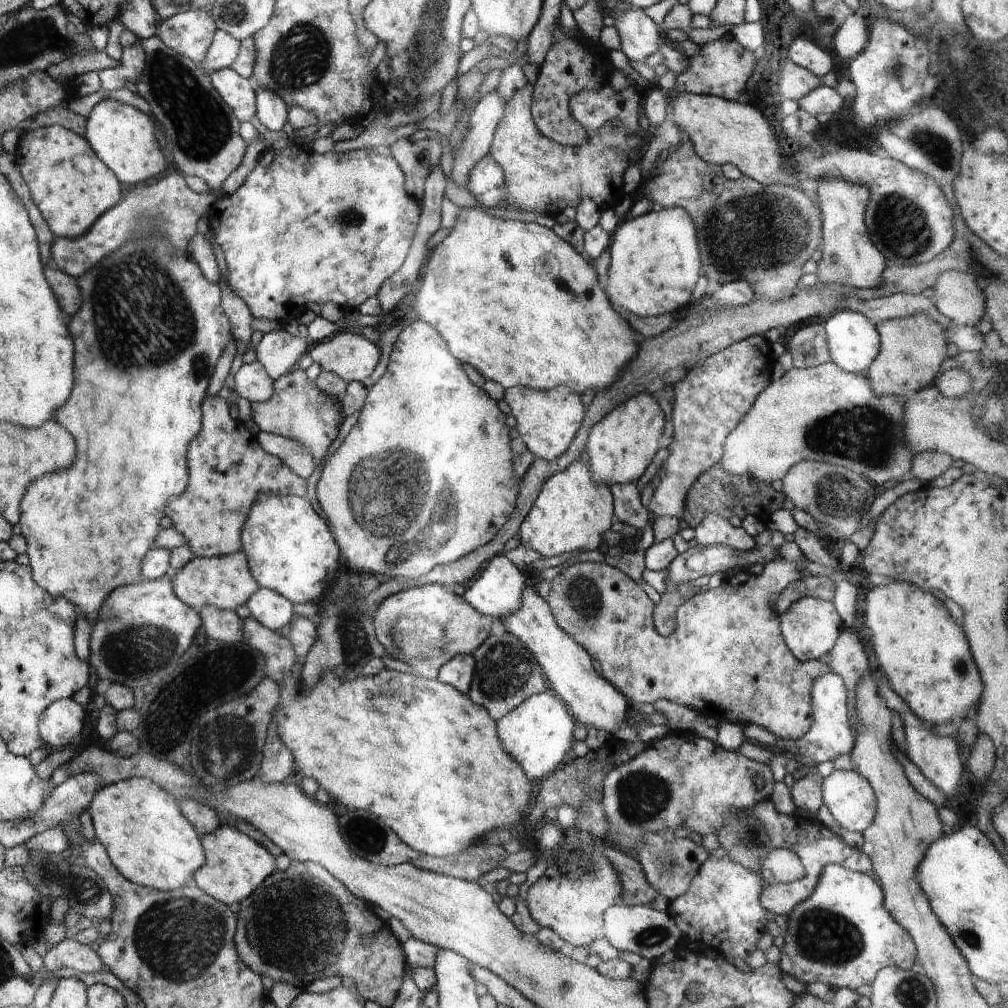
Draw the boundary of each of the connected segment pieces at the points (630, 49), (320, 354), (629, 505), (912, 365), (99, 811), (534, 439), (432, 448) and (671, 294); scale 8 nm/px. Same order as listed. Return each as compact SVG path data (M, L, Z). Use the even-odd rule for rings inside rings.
M634 6L628 10L611 12L621 38L621 50L634 64L642 64L651 54L657 52L658 41L662 38L661 26L644 13L644 9Z
M344 331L312 344L308 354L323 371L338 375L346 384L368 378L381 356L378 344Z
M637 481L616 484L610 483L613 494L613 509L615 520L624 524L644 529L650 523L648 508L640 503L640 492L636 489Z
M916 314L910 318L896 318L888 321L878 322L876 332L880 336L880 352L876 359L870 364L866 377L870 382L870 388L876 396L897 396L902 399L907 392L918 392L933 385L941 370L941 364L947 358L947 340L944 338L942 326L934 324L930 316Z
M132 777L102 786L88 811L95 838L109 853L114 866L133 883L167 891L193 878L205 861L201 837L182 814L177 798L152 779Z
M524 386L505 389L503 398L517 420L516 430L523 438L526 448L536 457L547 461L558 458L573 441L585 417L580 396L558 386L554 390L530 390Z
M418 319L414 324L411 323L402 329L393 345L386 371L378 382L368 389L356 424L324 466L316 488L318 502L320 502L326 518L330 520L330 528L340 552L346 557L348 565L352 564L354 571L361 575L365 573L383 574L390 579L398 577L417 579L430 572L435 566L454 562L465 554L470 554L484 546L502 530L508 517L514 512L521 478L518 478L514 472L513 454L510 448L510 428L506 425L506 416L500 411L497 401L466 376L463 363L450 354L446 343L435 328ZM396 506L402 506L406 510L404 516L398 516L398 512L394 512Z
M685 208L652 210L624 222L611 235L611 262L603 286L617 311L657 317L694 303L692 292L703 273L696 225Z

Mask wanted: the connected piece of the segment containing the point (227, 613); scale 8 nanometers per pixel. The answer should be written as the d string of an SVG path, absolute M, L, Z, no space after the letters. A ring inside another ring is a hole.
M202 606L198 610L202 626L210 638L222 642L244 641L242 619L234 610L224 610L215 606Z

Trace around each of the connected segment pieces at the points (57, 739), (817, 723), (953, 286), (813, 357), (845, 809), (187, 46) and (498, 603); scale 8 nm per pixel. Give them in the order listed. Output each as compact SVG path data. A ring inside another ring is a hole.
M72 697L54 701L40 720L40 733L44 745L53 748L68 746L76 740L84 728L84 705L74 701Z
M826 671L815 678L811 688L811 711L813 723L808 732L798 740L788 740L790 753L801 754L810 758L817 765L828 760L835 761L838 756L851 754L855 738L852 736L851 723L848 720L848 702L846 687L842 677L834 671Z
M942 272L936 280L934 297L936 309L960 326L976 327L986 318L985 294L976 286L976 278L966 272Z
M808 324L798 330L790 340L789 352L797 369L815 367L831 362L827 334L822 324Z
M834 769L823 779L821 795L836 822L850 832L864 832L874 820L877 807L875 792L854 769Z
M190 9L163 19L156 36L182 56L203 60L216 29L216 23L209 12Z
M506 554L496 555L489 562L488 568L482 569L481 573L468 585L461 597L480 614L501 620L507 614L518 610L522 589L531 581L531 576L516 567Z

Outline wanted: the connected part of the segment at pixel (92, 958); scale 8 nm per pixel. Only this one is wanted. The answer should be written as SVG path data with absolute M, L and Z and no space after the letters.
M66 938L57 945L49 946L43 959L46 971L56 972L60 968L72 968L80 972L100 972L103 962L98 953L90 945L81 943L74 938Z

